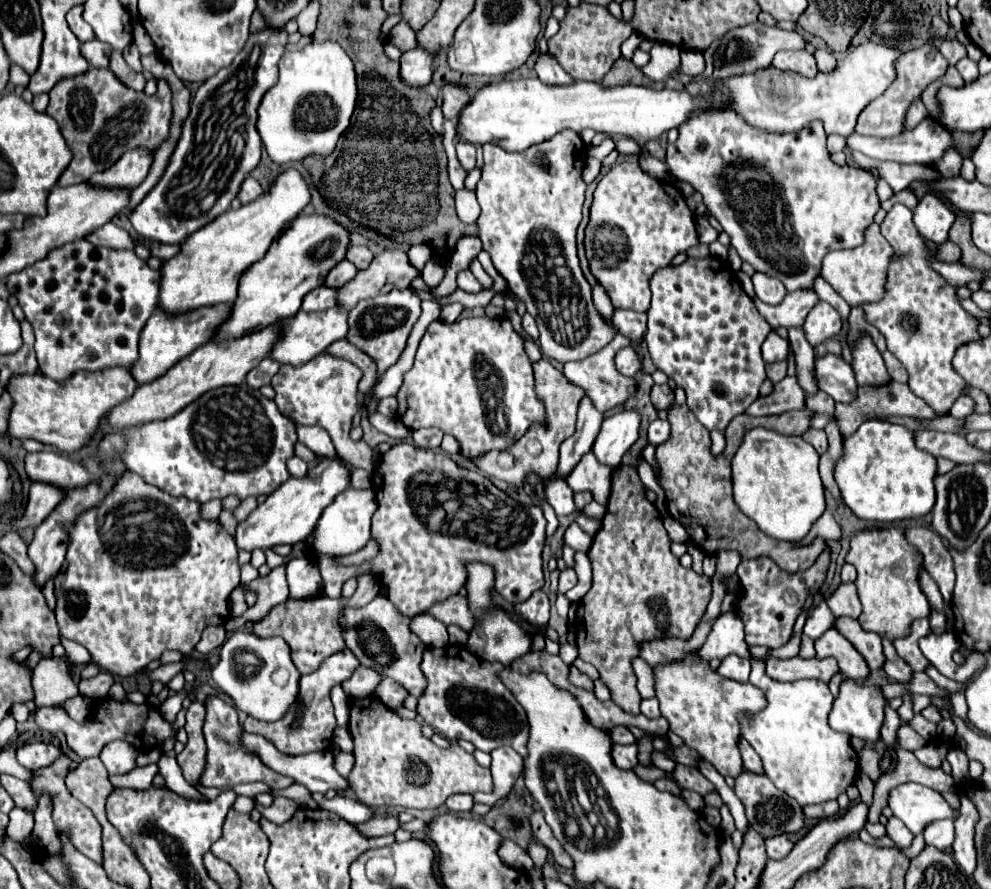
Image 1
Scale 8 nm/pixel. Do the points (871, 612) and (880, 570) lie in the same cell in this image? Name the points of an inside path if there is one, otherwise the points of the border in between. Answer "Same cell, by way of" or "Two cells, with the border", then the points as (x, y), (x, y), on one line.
Same cell, by way of (874, 592)

